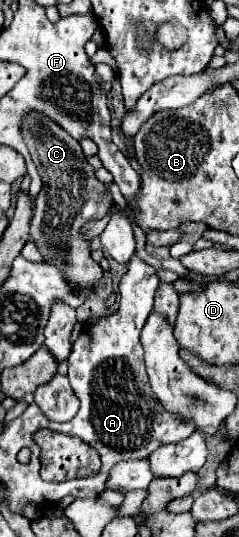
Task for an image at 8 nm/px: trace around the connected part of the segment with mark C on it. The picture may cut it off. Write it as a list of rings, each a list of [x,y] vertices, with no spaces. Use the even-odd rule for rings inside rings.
[[[30,111],[28,115],[24,115],[20,131],[22,139],[28,145],[32,161],[44,181],[44,187],[34,201],[36,209],[30,221],[30,237],[38,245],[44,263],[60,267],[70,287],[76,287],[76,291],[84,297],[92,297],[96,293],[98,283],[102,281],[104,271],[92,259],[90,239],[84,237],[82,227],[86,223],[102,219],[108,211],[108,203],[112,203],[112,197],[106,185],[96,179],[94,169],[86,163],[80,143],[72,139],[46,113]]]

